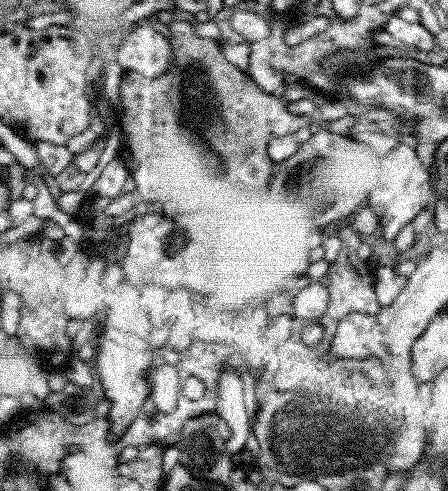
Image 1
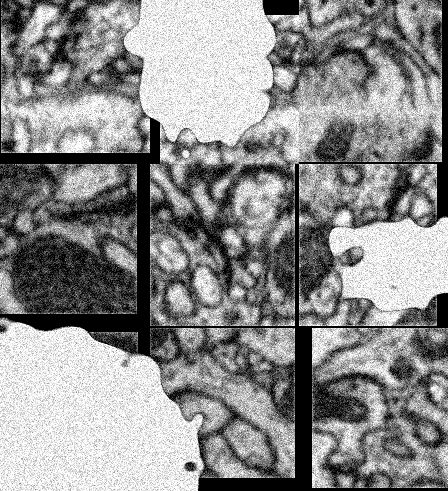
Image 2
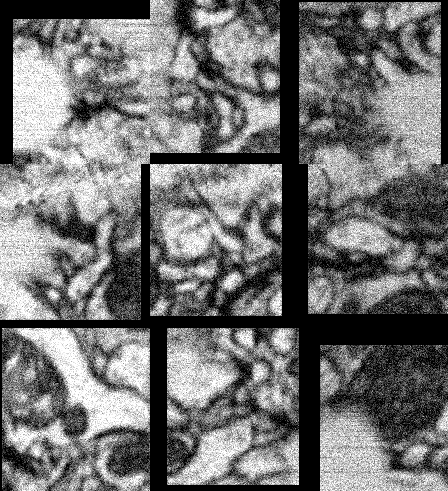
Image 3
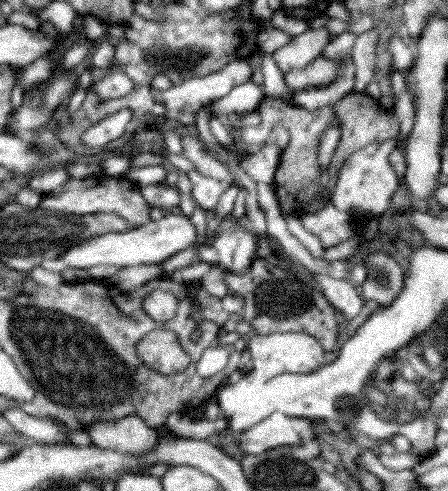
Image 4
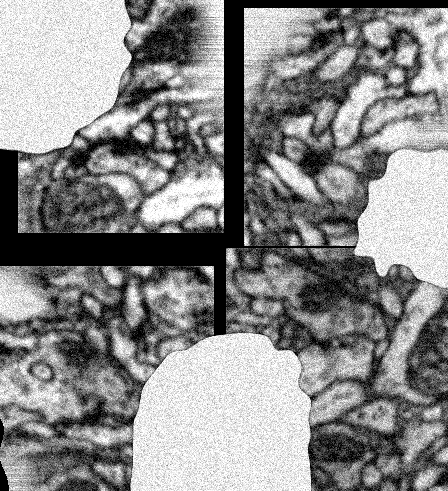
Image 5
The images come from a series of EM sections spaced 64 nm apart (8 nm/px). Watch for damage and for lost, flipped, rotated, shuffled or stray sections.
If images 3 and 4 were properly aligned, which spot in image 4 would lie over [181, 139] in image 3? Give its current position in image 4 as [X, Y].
[256, 169]

